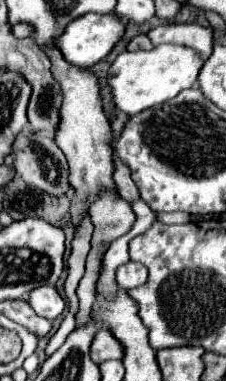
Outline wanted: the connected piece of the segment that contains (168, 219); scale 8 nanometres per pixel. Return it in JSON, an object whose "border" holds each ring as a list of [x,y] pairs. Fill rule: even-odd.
{"border":[[[172,212],[172,214],[158,214],[158,220],[164,224],[188,224],[190,216],[184,212]]]}

